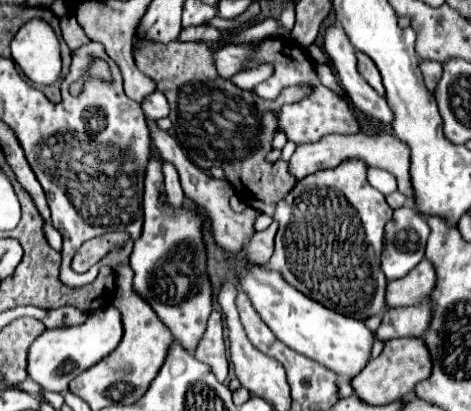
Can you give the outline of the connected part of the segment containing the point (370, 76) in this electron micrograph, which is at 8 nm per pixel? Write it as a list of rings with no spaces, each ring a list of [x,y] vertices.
[[[356,53],[356,57],[358,57],[358,73],[368,81],[368,85],[370,85],[374,91],[378,91],[380,95],[384,95],[382,77],[380,77],[380,73],[376,71],[376,65],[372,63],[372,59],[368,59],[366,55],[360,55],[360,53]]]

